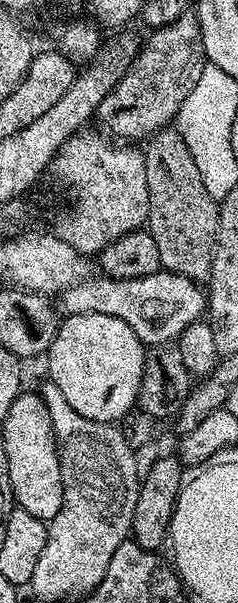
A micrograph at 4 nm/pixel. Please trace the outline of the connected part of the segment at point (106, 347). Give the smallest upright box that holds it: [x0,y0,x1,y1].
[45,312,145,424]

